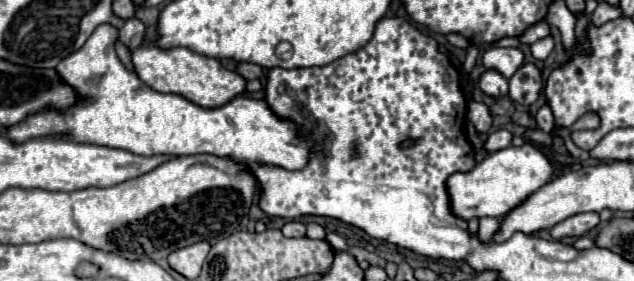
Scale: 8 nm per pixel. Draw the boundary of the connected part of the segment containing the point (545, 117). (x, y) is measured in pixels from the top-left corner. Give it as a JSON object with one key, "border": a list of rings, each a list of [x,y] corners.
{"border":[[[543,105],[534,115],[534,121],[536,121],[536,127],[544,133],[550,133],[552,127],[554,127],[554,115],[548,105]]]}

